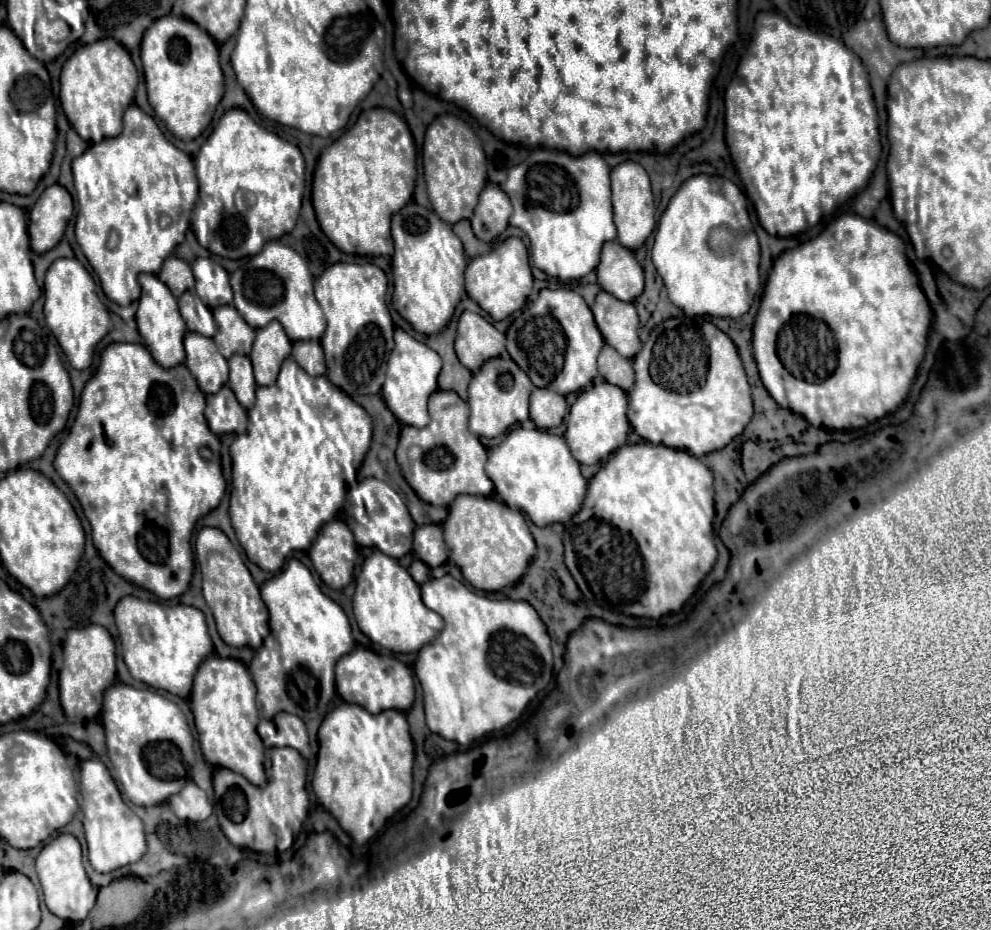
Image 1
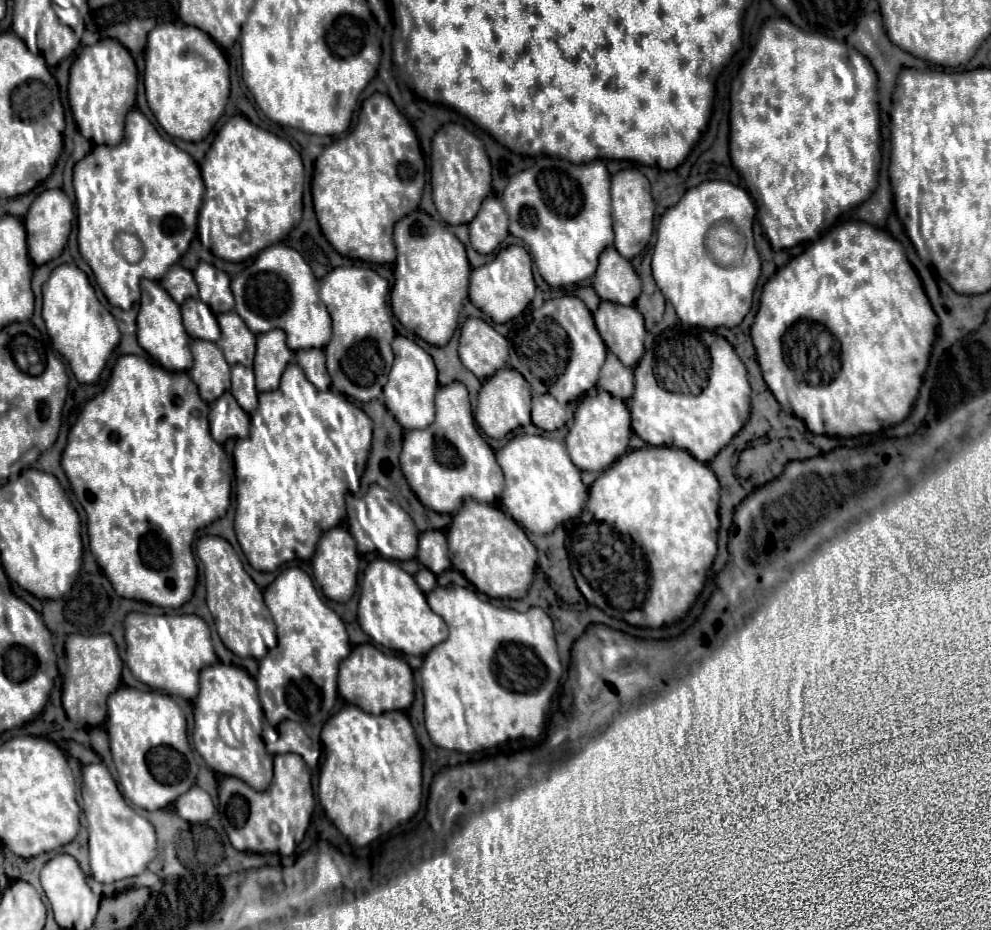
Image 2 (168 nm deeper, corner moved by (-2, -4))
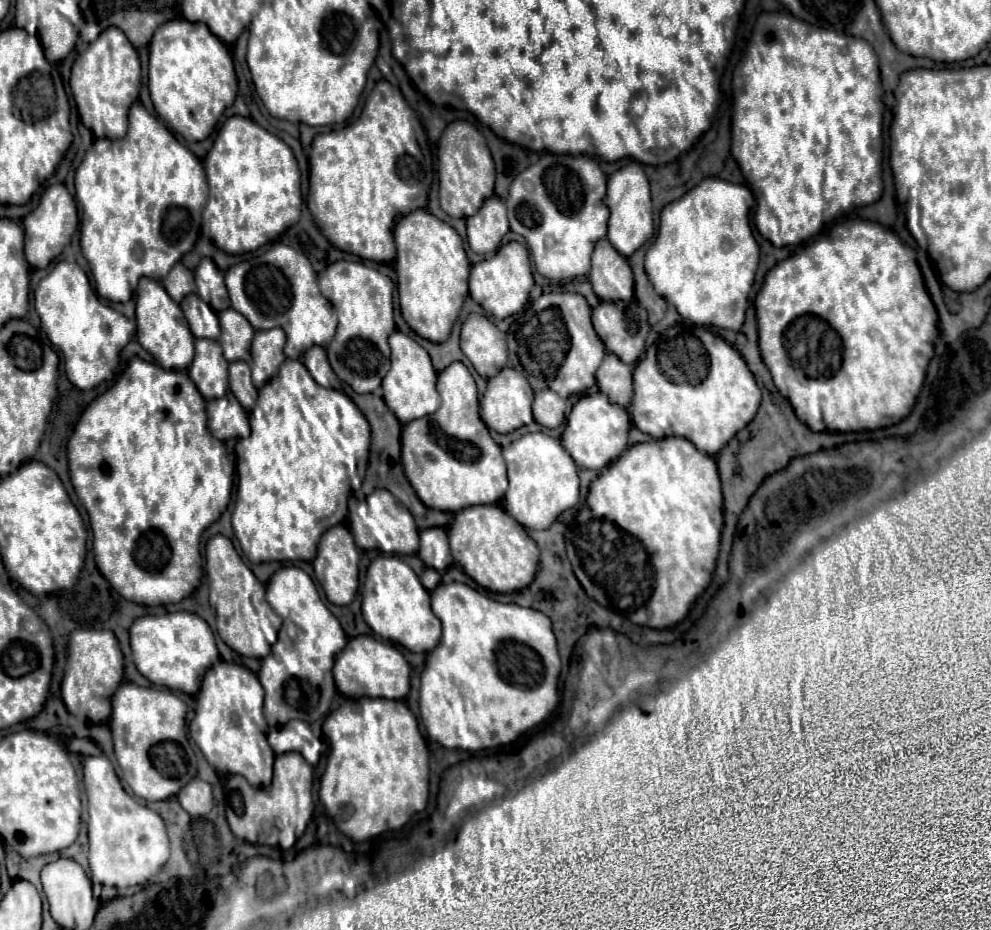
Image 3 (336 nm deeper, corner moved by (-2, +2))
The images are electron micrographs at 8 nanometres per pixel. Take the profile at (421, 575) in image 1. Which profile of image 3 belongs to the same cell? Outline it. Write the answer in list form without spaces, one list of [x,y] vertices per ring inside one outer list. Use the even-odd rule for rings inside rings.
[[[425,568],[425,572],[421,574],[421,584],[427,588],[427,590],[435,590],[435,586],[441,582],[441,574],[437,570],[429,570]]]

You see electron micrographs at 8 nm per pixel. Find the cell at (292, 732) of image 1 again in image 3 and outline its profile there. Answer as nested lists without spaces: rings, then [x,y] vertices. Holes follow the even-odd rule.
[[[291,720],[275,730],[269,730],[267,738],[275,754],[301,752],[303,758],[313,766],[319,762],[327,749],[327,745],[315,738],[310,725],[303,720]]]

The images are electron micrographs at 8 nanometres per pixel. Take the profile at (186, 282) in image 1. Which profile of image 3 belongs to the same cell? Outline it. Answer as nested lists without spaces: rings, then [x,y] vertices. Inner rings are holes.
[[[177,262],[177,264],[173,266],[173,270],[167,274],[167,278],[163,280],[163,286],[165,286],[167,294],[169,294],[175,302],[181,302],[187,294],[191,294],[191,292],[197,290],[191,270],[187,270],[181,262]]]

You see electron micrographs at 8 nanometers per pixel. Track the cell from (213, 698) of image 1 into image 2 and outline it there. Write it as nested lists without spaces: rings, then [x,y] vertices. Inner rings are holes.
[[[221,662],[211,664],[201,670],[199,676],[199,696],[195,700],[195,730],[193,730],[193,742],[197,752],[205,758],[205,762],[221,774],[237,776],[239,780],[245,780],[253,790],[265,790],[273,778],[273,758],[262,742],[263,711],[259,702],[259,696],[255,679],[249,676],[239,666],[225,666]]]

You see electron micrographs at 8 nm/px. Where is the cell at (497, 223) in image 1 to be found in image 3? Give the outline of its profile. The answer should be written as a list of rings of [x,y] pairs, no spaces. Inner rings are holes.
[[[497,196],[487,198],[481,210],[467,218],[467,242],[477,254],[491,254],[497,250],[501,238],[509,232],[505,202]]]

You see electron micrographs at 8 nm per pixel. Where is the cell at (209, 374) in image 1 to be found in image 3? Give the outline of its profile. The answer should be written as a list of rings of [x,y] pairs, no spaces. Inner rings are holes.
[[[195,340],[195,360],[189,368],[189,378],[205,400],[223,398],[227,394],[227,366],[217,340]]]

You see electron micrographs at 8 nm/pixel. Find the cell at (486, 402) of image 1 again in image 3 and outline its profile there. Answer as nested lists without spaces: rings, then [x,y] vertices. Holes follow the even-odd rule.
[[[505,368],[505,370],[501,370],[501,374],[489,378],[487,392],[483,394],[483,400],[481,400],[481,412],[483,412],[485,424],[491,430],[495,430],[499,434],[509,434],[521,426],[533,422],[531,404],[533,404],[533,390],[531,390],[527,378],[513,368]]]

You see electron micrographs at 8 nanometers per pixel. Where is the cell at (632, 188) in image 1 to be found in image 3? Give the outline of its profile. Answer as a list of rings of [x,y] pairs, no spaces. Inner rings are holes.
[[[631,162],[617,170],[613,176],[609,176],[607,182],[607,194],[605,194],[605,206],[609,208],[609,222],[607,222],[607,238],[615,246],[619,254],[631,256],[635,250],[639,250],[651,236],[653,236],[653,214],[651,214],[651,194],[649,194],[649,182],[639,162]]]

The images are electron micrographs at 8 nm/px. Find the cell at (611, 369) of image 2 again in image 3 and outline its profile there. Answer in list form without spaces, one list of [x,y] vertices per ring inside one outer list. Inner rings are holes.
[[[607,354],[597,370],[599,390],[609,398],[609,402],[627,408],[633,398],[633,368],[625,366],[615,354]]]

